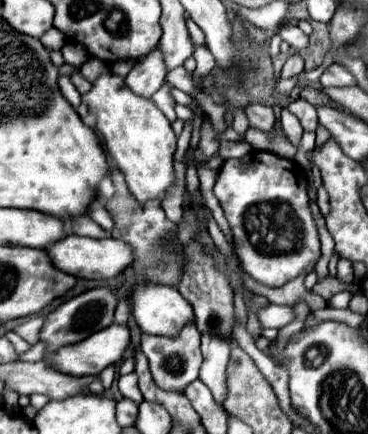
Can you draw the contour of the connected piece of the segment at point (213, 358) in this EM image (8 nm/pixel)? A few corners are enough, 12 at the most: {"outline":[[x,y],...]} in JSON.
{"outline":[[207,333],[201,337],[199,379],[215,403],[227,397],[225,369],[231,341]]}

